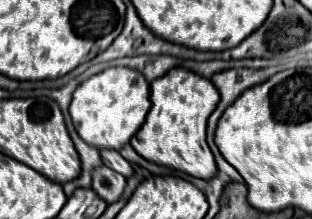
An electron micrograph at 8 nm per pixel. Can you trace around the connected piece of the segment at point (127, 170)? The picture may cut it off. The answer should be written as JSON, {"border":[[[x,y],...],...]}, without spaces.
{"border":[[[102,148],[100,150],[100,154],[102,154],[102,162],[106,164],[106,166],[110,166],[112,170],[116,170],[116,172],[120,172],[122,176],[132,176],[132,166],[118,154],[118,150],[110,150],[110,148]]]}

